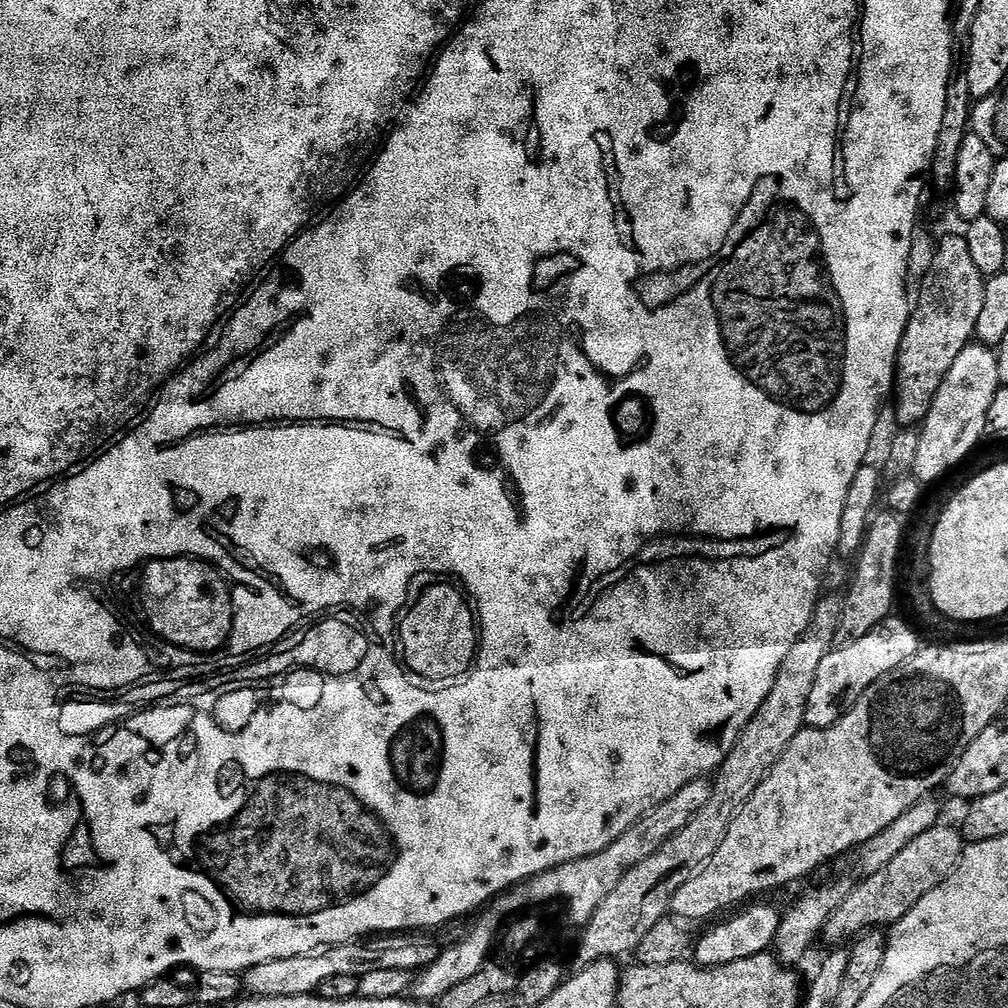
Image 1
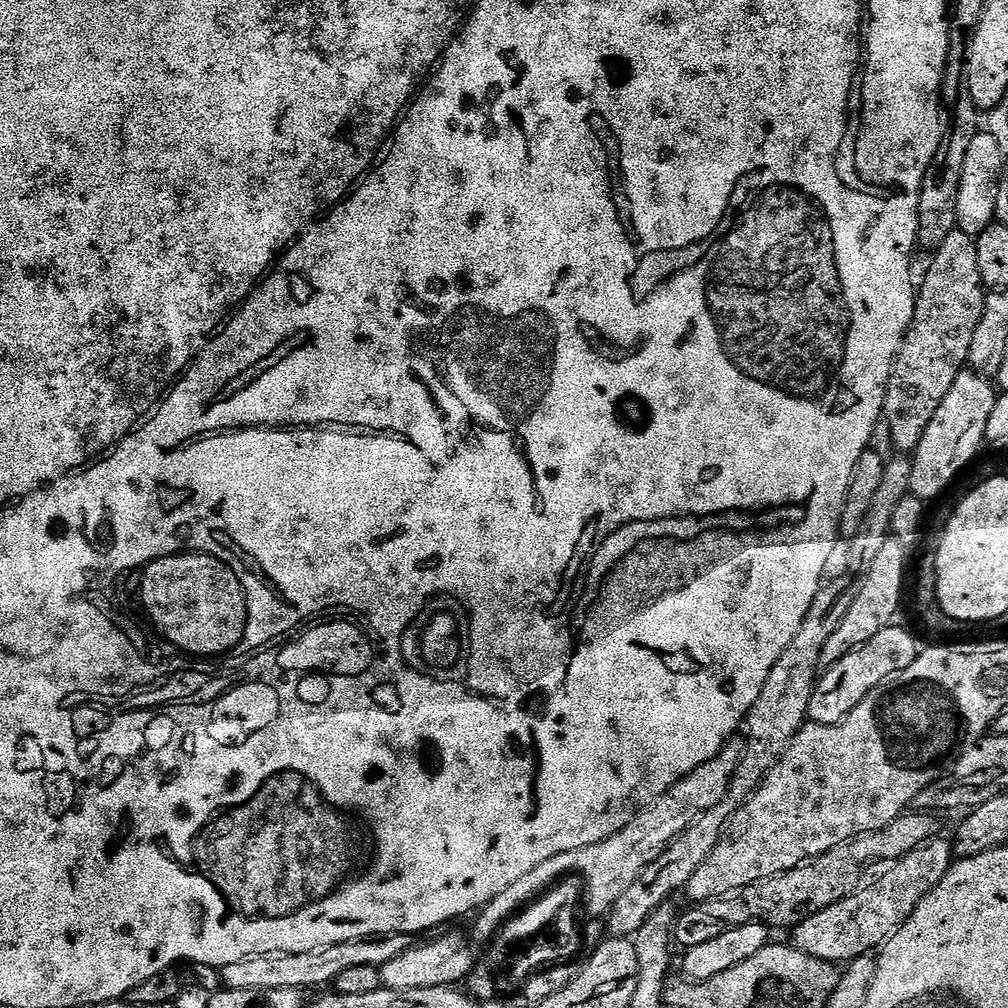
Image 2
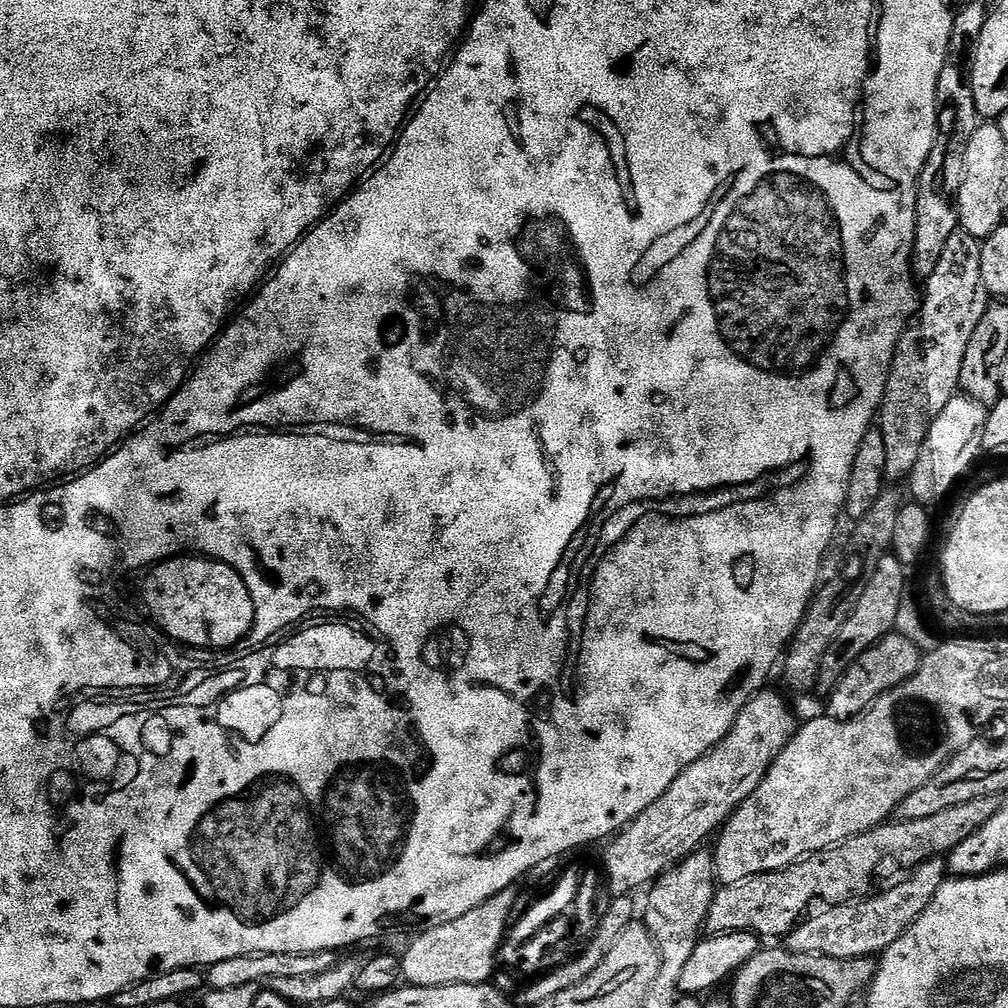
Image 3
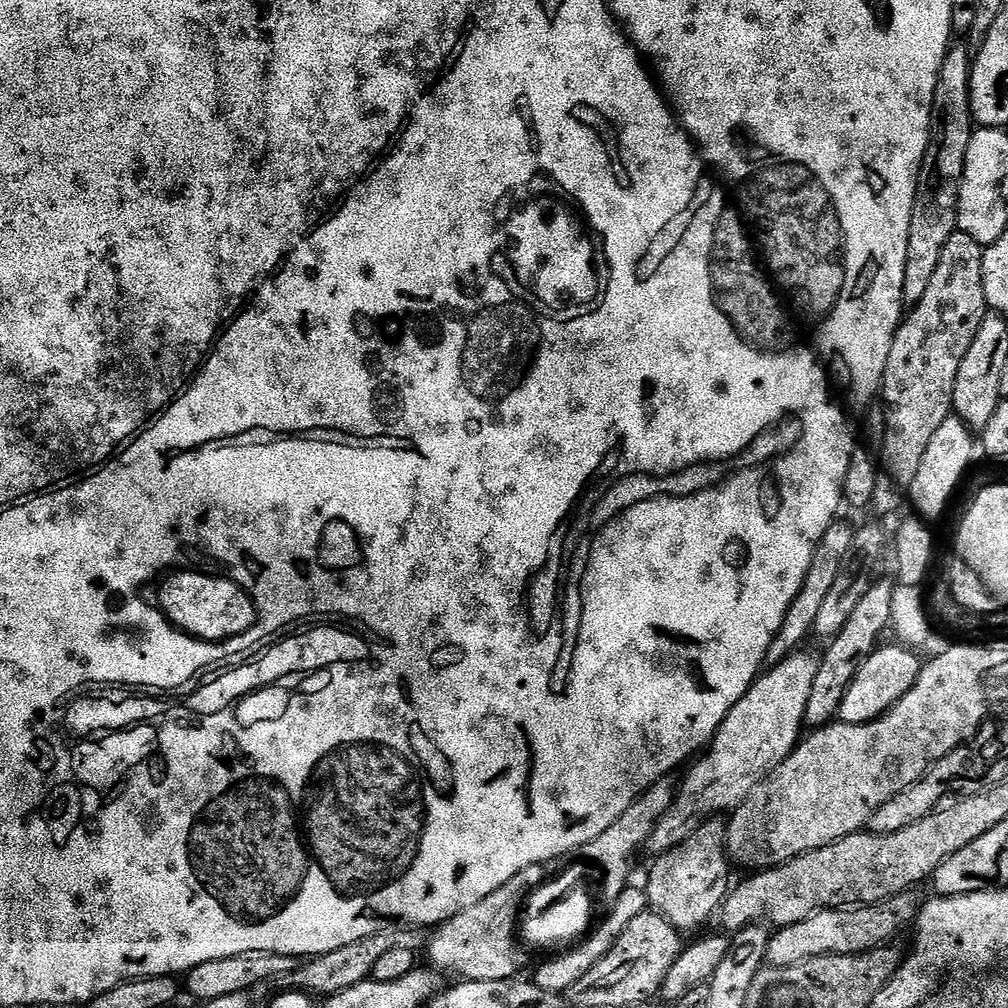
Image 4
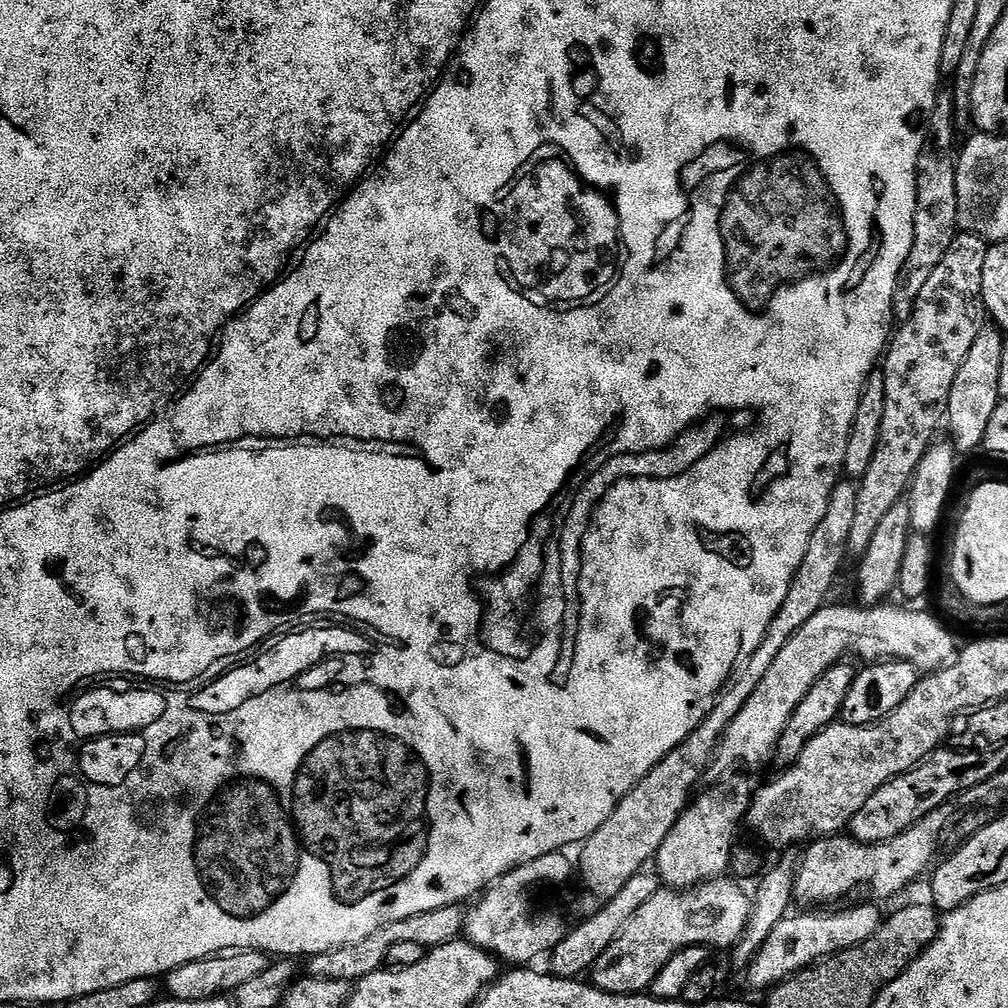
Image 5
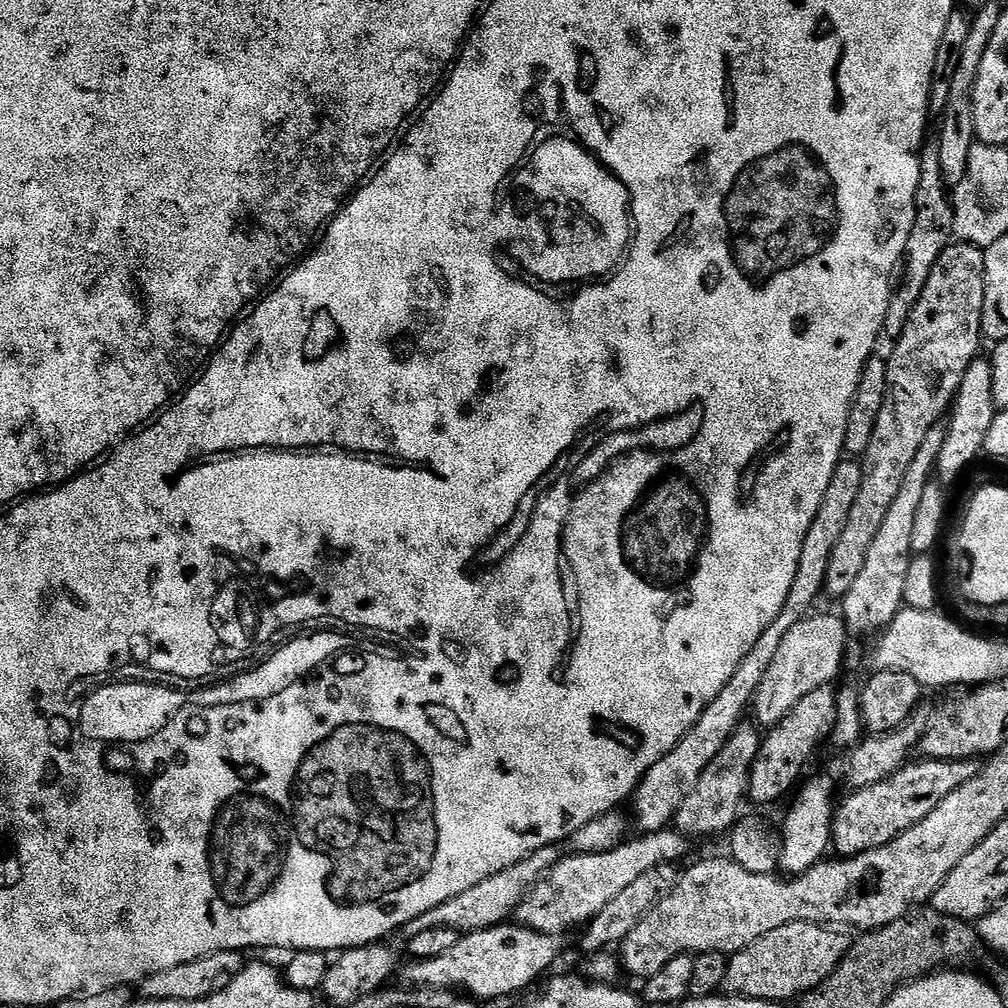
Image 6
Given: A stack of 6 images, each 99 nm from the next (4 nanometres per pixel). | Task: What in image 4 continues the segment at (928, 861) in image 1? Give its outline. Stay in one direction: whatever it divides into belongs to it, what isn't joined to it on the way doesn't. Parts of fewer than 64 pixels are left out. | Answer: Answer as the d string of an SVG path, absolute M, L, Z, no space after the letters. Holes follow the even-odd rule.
M915 891L900 892L878 904L867 906L849 906L843 910L825 910L807 916L794 926L775 929L768 938L767 963L774 968L794 966L819 956L841 956L854 954L887 944L899 928L913 923L920 915L922 900Z

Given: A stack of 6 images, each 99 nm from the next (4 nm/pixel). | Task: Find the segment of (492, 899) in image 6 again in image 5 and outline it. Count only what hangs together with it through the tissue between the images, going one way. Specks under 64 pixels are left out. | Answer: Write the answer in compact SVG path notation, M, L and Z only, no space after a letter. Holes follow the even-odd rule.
M459 904L442 906L438 910L430 910L426 914L414 914L410 918L402 918L402 922L390 922L390 926L382 926L382 930L374 930L370 938L362 938L362 942L350 942L346 946L338 946L334 950L326 950L322 954L311 957L307 961L307 975L313 980L346 980L357 982L374 974L379 968L388 964L388 955L394 946L401 942L414 942L425 950L431 950L448 944L452 940L464 936L466 923L465 909Z

